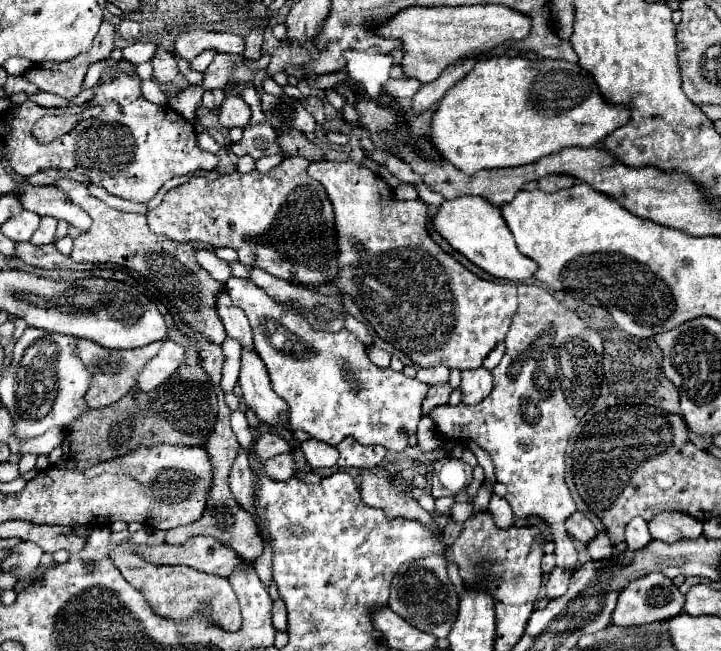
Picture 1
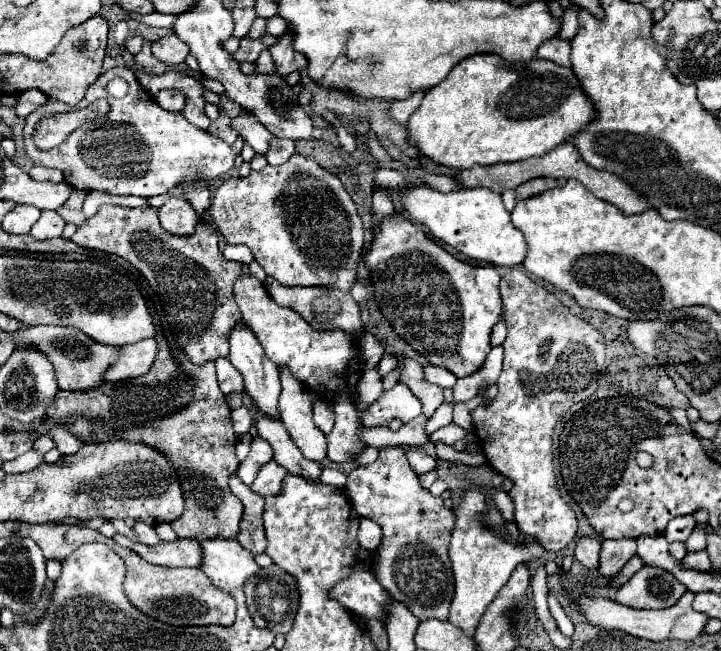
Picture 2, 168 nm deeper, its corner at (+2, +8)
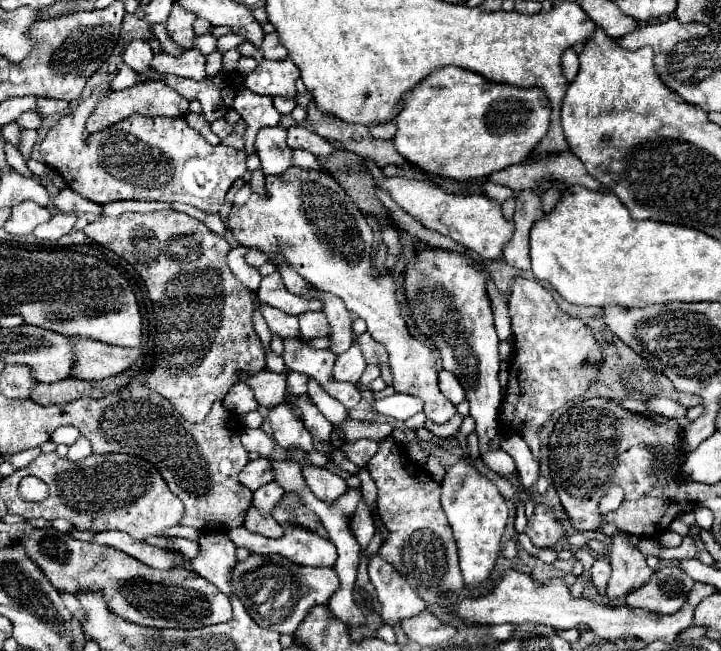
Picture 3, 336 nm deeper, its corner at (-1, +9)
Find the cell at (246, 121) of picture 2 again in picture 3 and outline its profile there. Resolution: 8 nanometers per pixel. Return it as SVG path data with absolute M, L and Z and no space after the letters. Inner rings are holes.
M266 127L258 133L256 147L264 175L280 175L292 167L292 149L286 145L286 129Z

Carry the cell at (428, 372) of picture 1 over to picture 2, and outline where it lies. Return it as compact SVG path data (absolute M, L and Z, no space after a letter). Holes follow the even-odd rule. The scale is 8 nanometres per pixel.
M427 364L425 368L425 380L431 384L437 384L441 388L453 388L455 386L455 376L453 372L447 372L447 368L439 368L439 366L431 366Z

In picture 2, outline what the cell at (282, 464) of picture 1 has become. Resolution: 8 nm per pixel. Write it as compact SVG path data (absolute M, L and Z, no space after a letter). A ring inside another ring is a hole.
M269 460L267 464L263 464L263 468L259 470L255 482L251 484L251 490L259 492L261 496L269 496L279 492L281 488L281 480L285 478L287 470L283 470L283 466L279 466L275 460Z

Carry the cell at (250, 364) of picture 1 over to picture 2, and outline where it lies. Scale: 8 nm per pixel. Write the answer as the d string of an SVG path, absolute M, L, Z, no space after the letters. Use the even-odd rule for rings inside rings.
M249 400L249 410L253 412L259 436L263 440L267 440L271 444L271 448L275 450L273 460L279 462L279 466L283 466L289 474L297 474L297 476L317 480L319 472L321 472L321 466L317 462L311 462L307 458L303 458L297 444L293 442L293 438L285 430L283 422L279 418L275 418L275 416L263 414L255 400Z

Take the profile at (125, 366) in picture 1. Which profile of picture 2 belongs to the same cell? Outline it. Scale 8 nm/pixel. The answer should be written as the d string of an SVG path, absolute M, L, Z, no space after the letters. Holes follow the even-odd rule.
M23 326L17 336L17 348L39 346L47 352L51 364L55 364L61 390L89 392L105 384L105 372L119 360L119 348L91 340L77 328L71 326Z

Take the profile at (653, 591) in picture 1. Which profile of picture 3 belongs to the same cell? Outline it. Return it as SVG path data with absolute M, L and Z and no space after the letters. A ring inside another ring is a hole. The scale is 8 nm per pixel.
M666 565L660 567L646 585L632 591L626 597L626 605L658 615L674 615L682 609L692 585L694 581L678 565Z

